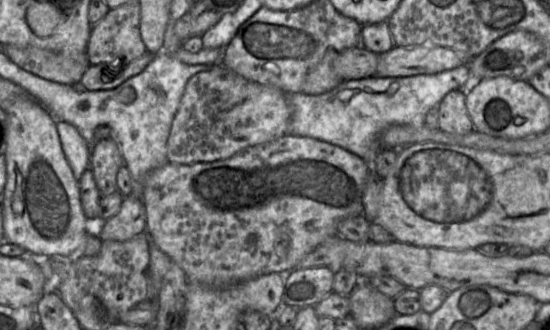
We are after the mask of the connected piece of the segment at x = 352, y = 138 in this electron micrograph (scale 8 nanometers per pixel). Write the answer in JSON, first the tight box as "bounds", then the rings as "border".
{"bounds":[286,64,471,165],"border":[[[468,64],[460,65],[456,68],[445,70],[440,73],[436,74],[430,74],[430,75],[414,75],[414,76],[407,76],[407,77],[379,77],[379,76],[372,76],[367,78],[362,78],[358,80],[349,80],[349,81],[342,81],[337,87],[334,89],[320,94],[320,95],[308,95],[303,92],[292,92],[292,93],[286,93],[286,97],[288,100],[288,104],[291,109],[291,118],[289,122],[289,132],[287,134],[294,134],[297,136],[306,136],[306,137],[312,137],[316,138],[318,140],[322,140],[337,146],[340,146],[356,155],[361,157],[363,160],[365,160],[368,164],[373,165],[373,163],[376,160],[377,155],[381,150],[381,144],[380,144],[380,136],[383,133],[384,130],[389,128],[393,125],[410,125],[415,128],[422,127],[425,125],[425,118],[427,112],[436,105],[439,105],[442,99],[445,97],[447,93],[454,89],[465,89],[466,95],[469,92],[467,90],[468,81],[471,79],[470,76],[470,70],[468,67]]]}

